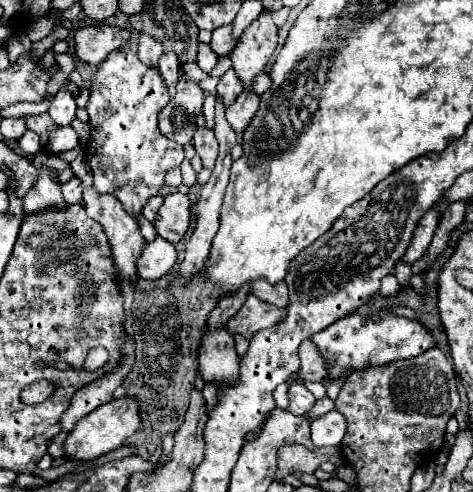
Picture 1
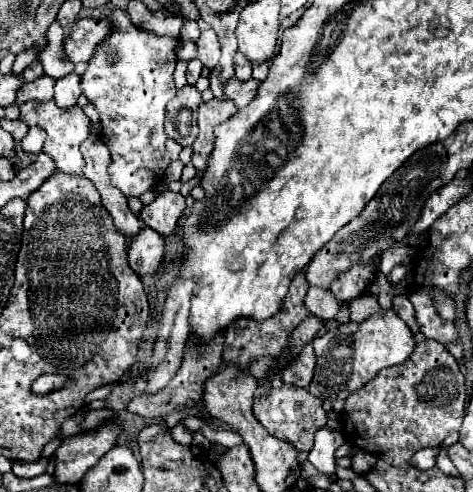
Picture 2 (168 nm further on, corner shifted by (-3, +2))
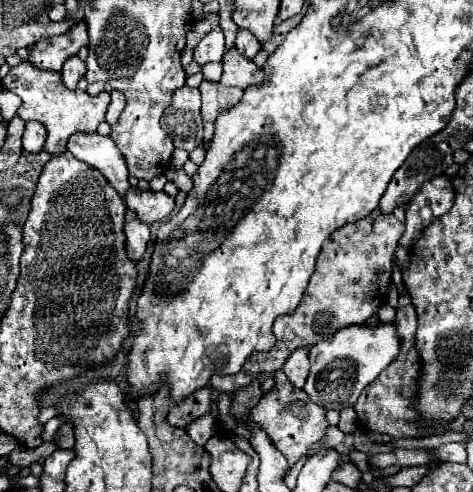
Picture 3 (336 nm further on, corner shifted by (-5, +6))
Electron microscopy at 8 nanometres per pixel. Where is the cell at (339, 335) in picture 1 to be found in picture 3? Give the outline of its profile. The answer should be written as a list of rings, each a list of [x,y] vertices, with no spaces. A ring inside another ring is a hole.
[[[379,322],[377,326],[347,326],[345,330],[339,330],[333,334],[333,338],[327,338],[325,342],[319,342],[309,350],[309,360],[311,360],[311,370],[307,376],[307,382],[303,390],[311,396],[311,400],[325,408],[325,410],[343,410],[347,406],[353,406],[363,392],[365,386],[369,386],[399,354],[401,348],[401,338],[397,334],[397,324],[395,322]]]

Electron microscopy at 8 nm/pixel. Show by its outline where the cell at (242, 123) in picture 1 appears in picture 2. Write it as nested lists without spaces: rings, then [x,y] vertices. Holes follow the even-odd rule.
[[[233,76],[231,80],[225,82],[223,92],[227,94],[227,98],[231,98],[235,102],[237,108],[245,108],[257,96],[257,88],[259,88],[259,80],[249,78],[247,82],[241,82]]]

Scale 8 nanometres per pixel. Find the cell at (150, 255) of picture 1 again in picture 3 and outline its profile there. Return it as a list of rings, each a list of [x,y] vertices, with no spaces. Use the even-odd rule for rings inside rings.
[[[131,220],[125,224],[125,246],[127,246],[127,256],[133,262],[139,262],[147,250],[149,238],[151,238],[151,230],[149,224],[141,222],[141,220]]]

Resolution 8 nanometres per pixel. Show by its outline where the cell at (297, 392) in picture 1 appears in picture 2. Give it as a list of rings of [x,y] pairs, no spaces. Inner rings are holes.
[[[283,384],[281,388],[269,390],[267,396],[261,396],[255,402],[255,418],[263,424],[263,428],[271,436],[289,442],[299,452],[309,452],[313,448],[315,432],[327,424],[327,412],[323,410],[321,404],[323,402],[313,398],[305,388]]]

